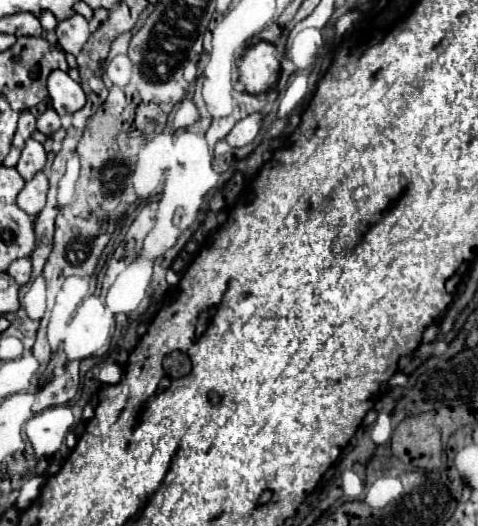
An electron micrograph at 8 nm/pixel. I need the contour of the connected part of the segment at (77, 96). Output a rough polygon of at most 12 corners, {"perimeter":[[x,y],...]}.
{"perimeter":[[63,70],[49,74],[47,88],[59,116],[85,106],[79,82]]}

